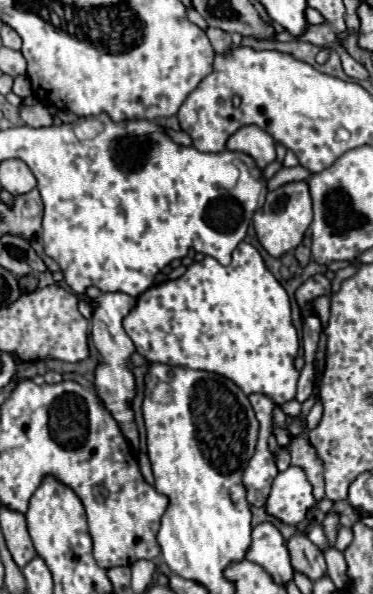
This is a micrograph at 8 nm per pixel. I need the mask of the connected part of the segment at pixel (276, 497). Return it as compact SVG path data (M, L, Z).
M289 466L285 472L279 472L271 494L267 498L267 512L287 524L299 524L305 520L311 508L319 508L321 512L329 512L333 502L324 498L315 500L311 482L307 480L303 468Z

